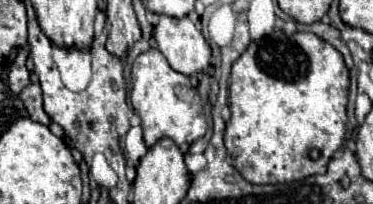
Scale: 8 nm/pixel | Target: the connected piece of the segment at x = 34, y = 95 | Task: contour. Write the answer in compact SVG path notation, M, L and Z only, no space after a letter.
M29 84L21 90L19 98L23 100L29 116L35 120L35 122L41 122L41 124L49 124L49 116L43 112L43 96L41 96L41 88L39 84Z

